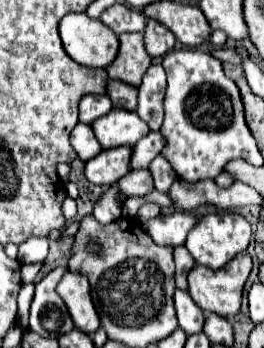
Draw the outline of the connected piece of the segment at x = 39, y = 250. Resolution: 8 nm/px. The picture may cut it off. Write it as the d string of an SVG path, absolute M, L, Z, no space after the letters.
M29 238L27 242L19 244L19 262L21 264L35 264L43 262L48 254L49 238Z

